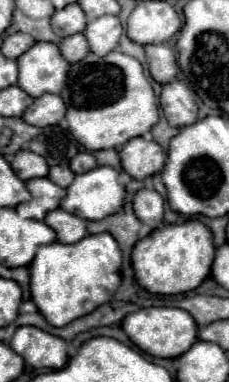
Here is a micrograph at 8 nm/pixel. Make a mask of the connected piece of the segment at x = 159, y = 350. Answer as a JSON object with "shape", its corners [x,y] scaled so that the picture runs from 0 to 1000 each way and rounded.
{"shape":[[[777,804],[611,809],[611,814],[541,830],[533,861],[585,903],[603,903],[629,924],[655,924],[672,935],[777,935],[777,929],[812,924],[865,887],[865,856],[856,856],[838,825]]]}

